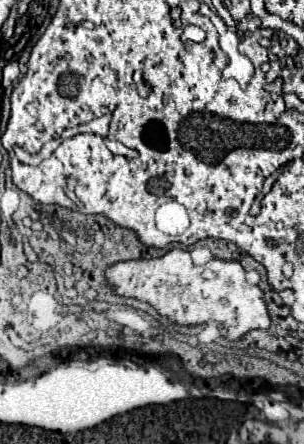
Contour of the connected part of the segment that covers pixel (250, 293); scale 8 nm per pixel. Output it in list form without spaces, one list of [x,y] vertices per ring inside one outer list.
[[[175,248],[161,258],[113,264],[107,268],[107,282],[115,286],[117,294],[145,300],[161,316],[167,316],[181,326],[221,322],[225,324],[229,340],[237,340],[253,328],[267,328],[271,324],[263,292],[259,286],[245,282],[245,270],[235,260],[225,262],[213,258],[205,266],[195,266],[187,250]]]

